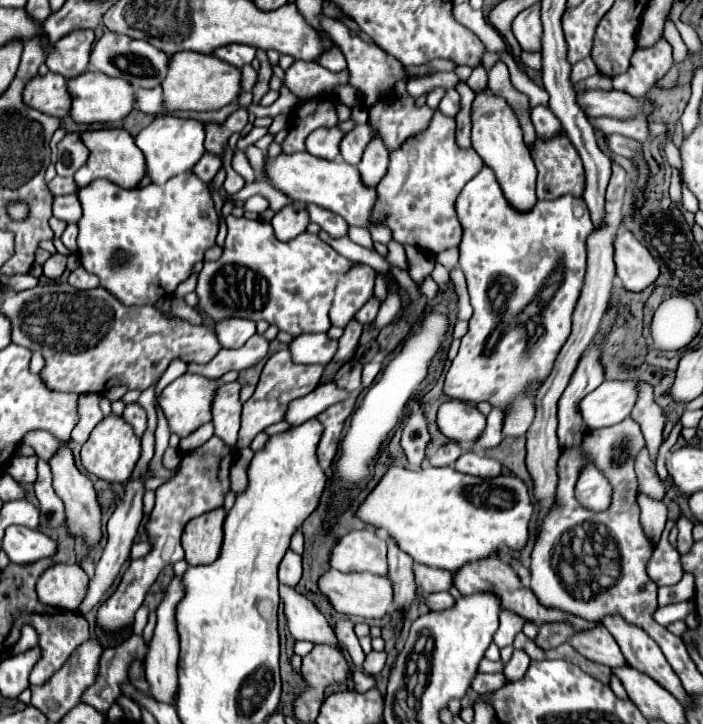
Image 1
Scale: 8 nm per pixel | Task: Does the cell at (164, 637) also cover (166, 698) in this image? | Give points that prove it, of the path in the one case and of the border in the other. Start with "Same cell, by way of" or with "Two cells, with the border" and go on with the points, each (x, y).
Same cell, by way of (169, 652)

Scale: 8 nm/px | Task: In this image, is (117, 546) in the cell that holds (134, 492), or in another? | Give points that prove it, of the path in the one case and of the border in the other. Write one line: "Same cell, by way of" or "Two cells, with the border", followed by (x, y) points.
Same cell, by way of (128, 498), (116, 537)

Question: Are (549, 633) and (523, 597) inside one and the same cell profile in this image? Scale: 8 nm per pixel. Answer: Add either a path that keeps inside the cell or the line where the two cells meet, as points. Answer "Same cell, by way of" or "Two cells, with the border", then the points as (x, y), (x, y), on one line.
Two cells, with the border (539, 626), (542, 626), (543, 624), (554, 624), (555, 622), (564, 622), (565, 624), (572, 625), (574, 633)

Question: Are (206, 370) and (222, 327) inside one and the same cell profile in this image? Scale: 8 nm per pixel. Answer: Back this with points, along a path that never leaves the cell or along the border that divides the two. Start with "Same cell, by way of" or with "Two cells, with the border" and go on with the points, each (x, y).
Two cells, with the border (222, 347), (230, 349), (241, 348), (241, 346), (244, 346), (251, 339), (251, 336), (254, 336), (256, 333)

